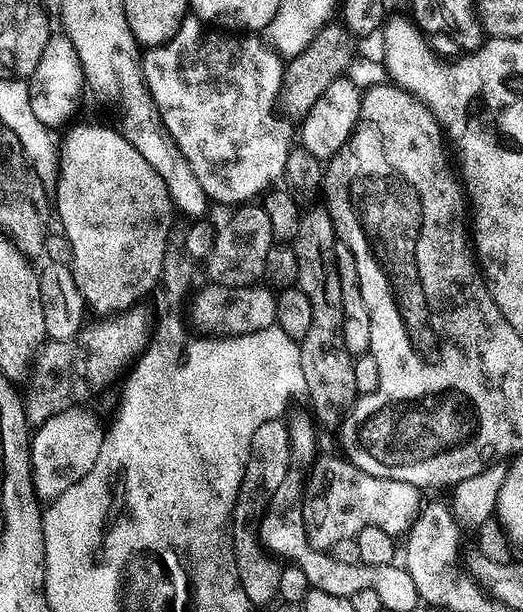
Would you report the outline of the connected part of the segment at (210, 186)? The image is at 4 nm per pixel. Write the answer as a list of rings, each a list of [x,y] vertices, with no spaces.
[[[187,17],[175,37],[158,47],[148,48],[141,56],[141,76],[157,106],[157,115],[183,158],[189,162],[206,200],[245,205],[258,195],[264,196],[273,183],[285,174],[291,146],[281,135],[273,135],[269,122],[278,110],[283,60],[264,38],[253,33],[226,33],[196,17]]]

